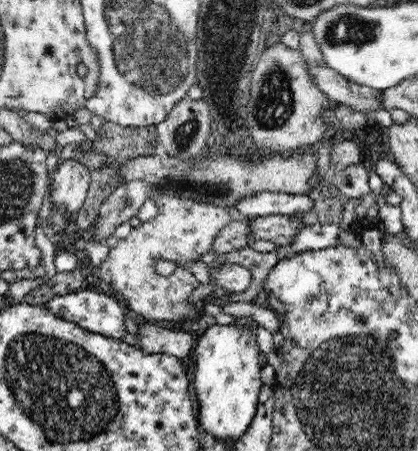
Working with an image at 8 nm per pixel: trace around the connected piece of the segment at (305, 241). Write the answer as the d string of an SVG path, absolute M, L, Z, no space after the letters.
M334 224L304 226L290 245L276 247L277 257L282 260L290 258L296 253L338 246L358 249L358 236L357 233L343 230L340 226Z

